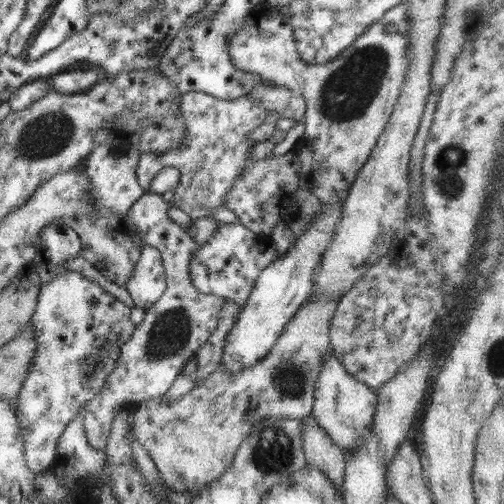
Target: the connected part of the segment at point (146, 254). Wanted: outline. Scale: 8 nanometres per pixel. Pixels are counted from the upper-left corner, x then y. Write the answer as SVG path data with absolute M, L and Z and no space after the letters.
M144 245L140 258L134 266L132 279L126 283L135 306L146 310L162 296L167 289L166 272L160 251L154 246Z

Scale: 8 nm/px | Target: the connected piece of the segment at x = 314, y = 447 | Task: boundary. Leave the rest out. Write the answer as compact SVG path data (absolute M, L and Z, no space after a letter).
M312 416L304 417L301 436L303 436L302 452L305 462L310 467L316 467L322 476L332 481L336 490L344 492L344 476L346 463L344 450L340 448Z

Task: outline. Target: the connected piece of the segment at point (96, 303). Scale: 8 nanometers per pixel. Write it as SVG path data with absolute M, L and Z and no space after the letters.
M63 269L58 275L47 279L49 282L42 285L31 318L31 328L37 342L33 363L14 400L17 421L22 429L25 463L35 476L54 464L59 438L69 420L81 414L84 404L99 394L107 376L117 367L120 347L135 329L130 319L131 308L82 274Z

